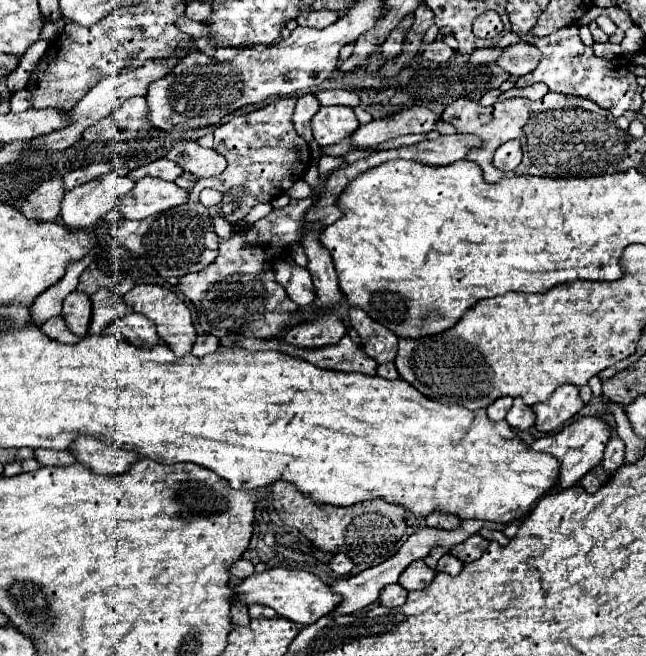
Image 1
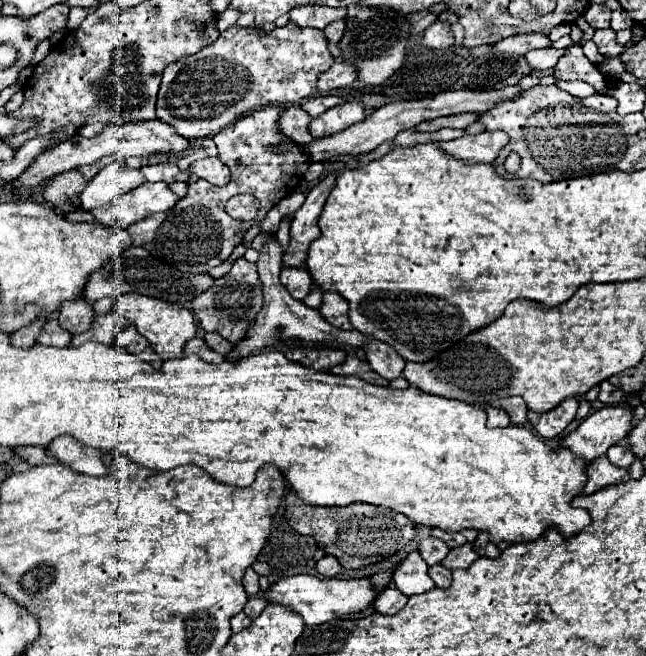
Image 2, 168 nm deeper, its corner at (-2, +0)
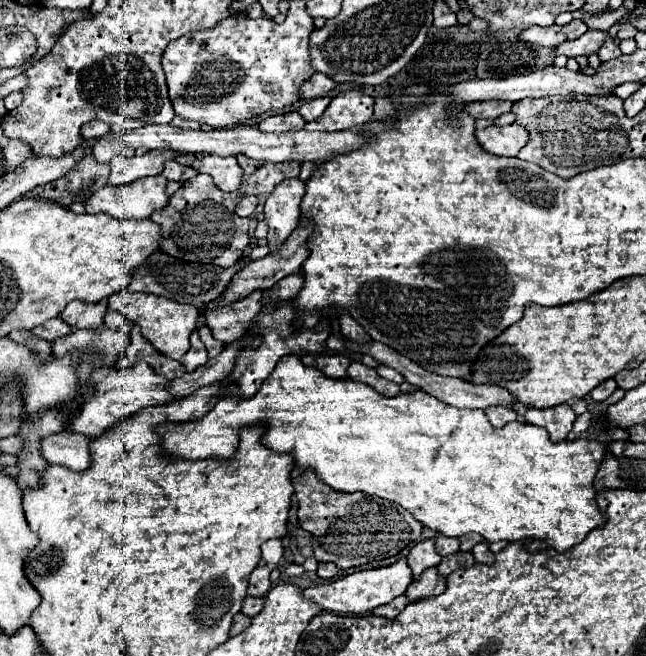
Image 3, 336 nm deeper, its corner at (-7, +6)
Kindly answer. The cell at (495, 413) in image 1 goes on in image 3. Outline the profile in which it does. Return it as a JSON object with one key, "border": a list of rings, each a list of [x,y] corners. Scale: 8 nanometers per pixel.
{"border":[[[489,406],[485,410],[485,414],[487,414],[489,422],[493,424],[493,428],[503,428],[507,422],[513,422],[517,418],[515,410],[505,408],[505,406]]]}

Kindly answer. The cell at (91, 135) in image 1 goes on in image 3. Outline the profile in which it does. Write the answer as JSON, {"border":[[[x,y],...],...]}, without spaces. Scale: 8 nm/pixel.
{"border":[[[93,120],[89,124],[85,124],[81,128],[81,136],[85,142],[91,142],[91,140],[97,140],[101,136],[105,136],[109,132],[109,126],[105,122],[99,122],[99,120]]]}

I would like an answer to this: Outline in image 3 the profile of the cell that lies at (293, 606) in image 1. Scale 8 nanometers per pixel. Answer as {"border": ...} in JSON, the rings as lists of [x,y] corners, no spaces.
{"border":[[[399,558],[395,564],[391,566],[383,566],[383,568],[371,568],[371,570],[357,570],[353,574],[347,574],[339,580],[333,580],[329,584],[321,584],[315,588],[307,588],[303,590],[303,594],[317,602],[323,610],[327,612],[335,612],[335,614],[347,614],[347,616],[357,616],[357,614],[365,614],[371,612],[377,606],[383,606],[387,602],[391,602],[393,598],[405,594],[407,586],[413,582],[413,574],[411,568],[407,566],[405,558]]]}

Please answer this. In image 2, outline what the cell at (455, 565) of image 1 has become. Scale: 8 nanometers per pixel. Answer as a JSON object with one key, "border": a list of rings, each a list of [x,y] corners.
{"border":[[[436,564],[436,566],[430,566],[430,578],[436,582],[438,588],[448,588],[450,582],[452,582],[452,570],[450,568],[444,568],[442,564]]]}

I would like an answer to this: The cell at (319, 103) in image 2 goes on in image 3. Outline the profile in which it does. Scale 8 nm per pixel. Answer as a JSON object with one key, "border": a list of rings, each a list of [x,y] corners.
{"border":[[[325,96],[325,98],[315,98],[315,100],[305,100],[303,106],[299,108],[299,114],[303,116],[305,122],[309,122],[309,120],[317,120],[317,118],[323,114],[323,110],[327,108],[329,102],[331,102],[329,96]]]}

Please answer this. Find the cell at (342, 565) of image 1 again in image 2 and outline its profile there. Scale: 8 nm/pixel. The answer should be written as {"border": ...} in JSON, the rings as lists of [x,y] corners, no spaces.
{"border":[[[324,556],[324,558],[318,560],[316,570],[318,570],[322,576],[334,578],[334,576],[338,576],[338,574],[342,572],[342,566],[340,566],[340,562],[338,562],[336,556]]]}

